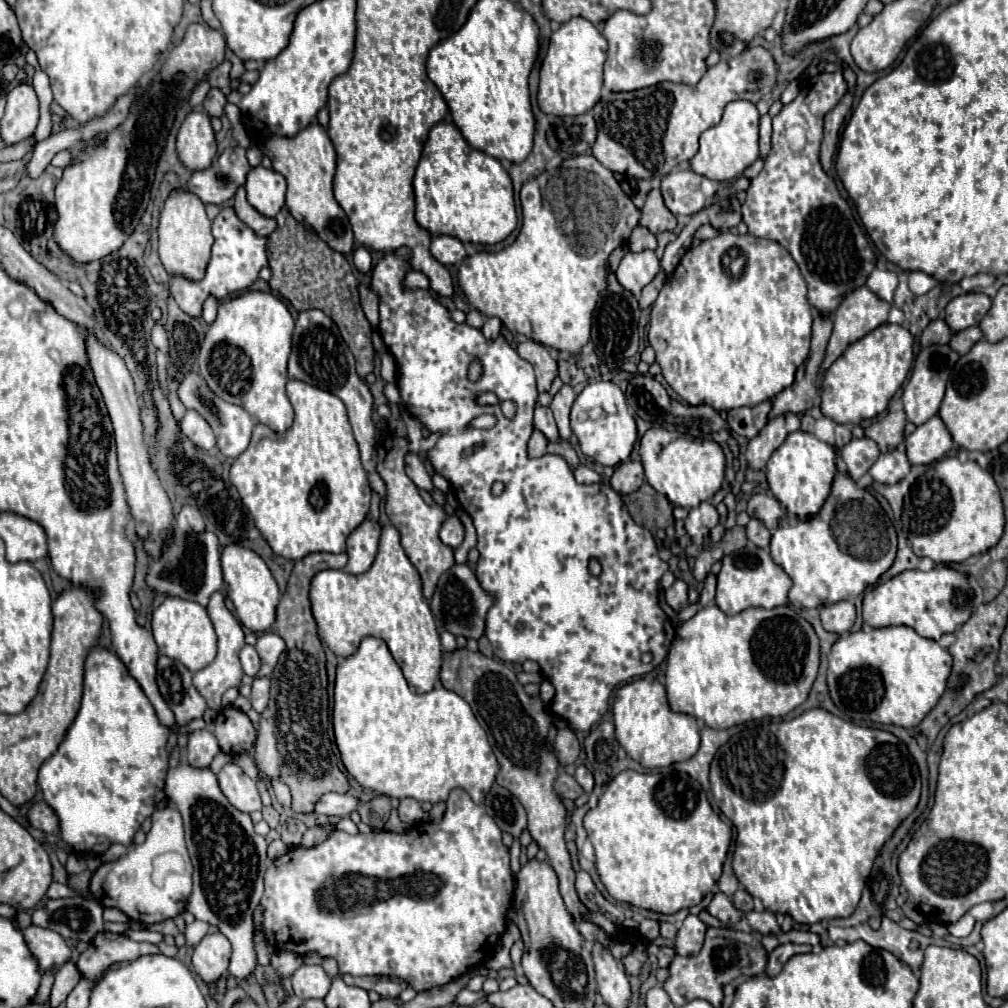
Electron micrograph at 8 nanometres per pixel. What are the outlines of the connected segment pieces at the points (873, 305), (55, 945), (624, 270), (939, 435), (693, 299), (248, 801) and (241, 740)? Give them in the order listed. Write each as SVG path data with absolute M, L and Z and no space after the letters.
M866 286L856 288L854 292L850 292L850 294L842 300L842 304L834 310L834 314L832 314L834 330L832 330L830 342L828 342L828 346L826 346L824 362L820 364L820 378L822 378L822 374L832 366L832 362L834 362L836 358L840 358L840 354L844 354L844 350L846 350L852 342L864 338L868 332L872 332L874 328L878 328L880 324L884 324L886 318L888 318L888 312L890 312L890 304L882 302L882 300L880 300L876 294L872 294Z
M32 924L24 928L22 934L42 972L50 970L52 966L62 966L70 960L70 948L66 946L64 938L60 938L60 934L56 934L54 930L44 930Z
M644 250L638 254L628 252L616 270L616 278L628 292L632 292L638 298L642 288L650 284L658 272L660 260L652 250Z
M940 416L930 418L906 438L906 456L910 464L934 464L952 448L952 436Z
M720 232L716 238L700 242L692 246L684 258L680 260L678 268L672 272L672 276L666 280L658 300L652 304L652 314L650 314L650 330L648 330L648 342L656 352L656 362L662 368L664 380L672 386L672 390L686 400L692 406L708 404L714 410L732 410L732 408L742 408L742 406L756 406L760 402L766 402L774 398L780 390L786 390L794 382L796 368L804 362L810 350L810 336L812 336L812 306L806 296L806 282L788 254L778 242L764 240L764 238L754 238L750 234L732 234L732 232Z
M228 762L220 772L218 772L218 784L224 792L224 796L230 800L234 808L240 812L254 812L262 810L260 794L254 784L234 762Z
M232 706L218 712L212 728L220 750L230 756L238 756L250 750L256 740L256 730L250 722L250 718Z

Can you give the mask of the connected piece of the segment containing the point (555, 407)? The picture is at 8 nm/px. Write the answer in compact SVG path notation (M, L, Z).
M562 386L560 392L554 396L550 408L554 412L554 418L556 418L556 426L558 426L558 432L560 432L560 438L570 442L570 436L572 436L572 430L570 430L570 408L576 400L576 394L570 386Z

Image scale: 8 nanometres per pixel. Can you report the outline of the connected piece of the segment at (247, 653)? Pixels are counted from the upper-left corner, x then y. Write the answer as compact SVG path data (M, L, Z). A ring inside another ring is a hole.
M244 646L240 650L240 662L242 662L242 668L248 676L256 676L258 670L260 670L260 656L256 652L254 646Z

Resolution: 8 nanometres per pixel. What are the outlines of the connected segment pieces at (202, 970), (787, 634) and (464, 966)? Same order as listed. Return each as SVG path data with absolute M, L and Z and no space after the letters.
M220 932L204 936L192 954L192 970L206 984L220 980L220 976L228 970L228 962L230 962L230 942Z
M708 604L702 610L698 610L688 622L684 622L678 630L676 630L676 638L670 646L668 658L666 658L666 692L668 692L668 702L670 702L670 710L678 712L678 714L688 714L700 722L704 722L706 726L714 728L714 730L726 730L750 720L760 720L760 718L782 718L786 714L790 714L794 708L798 708L802 702L806 702L810 688L816 680L818 674L818 664L820 664L820 646L818 646L818 636L814 632L814 628L800 616L798 612L794 612L788 606L778 606L772 610L766 608L748 608L736 616L726 616L716 604Z
M454 788L450 792L444 818L438 824L424 822L424 824L410 828L408 832L402 832L402 834L394 834L394 832L386 832L386 830L378 832L378 834L372 832L372 834L356 834L356 836L346 834L346 832L334 832L328 836L328 840L324 840L318 846L312 846L312 848L296 846L294 850L288 850L284 856L272 860L270 866L266 868L264 882L266 882L266 890L260 900L264 918L262 918L262 924L258 926L258 930L266 936L266 942L274 950L288 950L298 956L304 956L308 952L316 952L320 956L330 956L338 962L340 974L392 976L392 978L406 980L408 984L412 984L412 988L416 992L428 990L432 986L444 986L450 980L462 976L464 972L490 960L490 956L494 954L494 946L498 944L498 940L506 928L506 914L512 908L512 892L514 892L514 874L510 870L508 850L502 846L502 832L496 826L496 822L492 822L492 818L488 818L486 810L472 802L472 798L468 796L468 792L464 788Z

